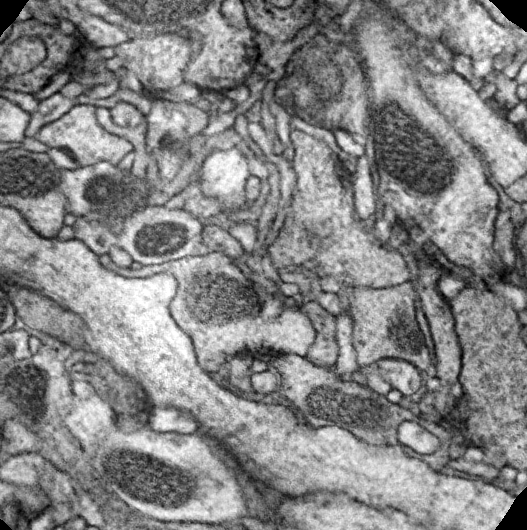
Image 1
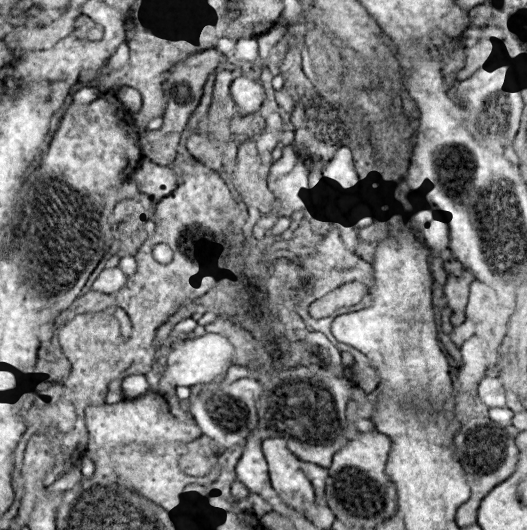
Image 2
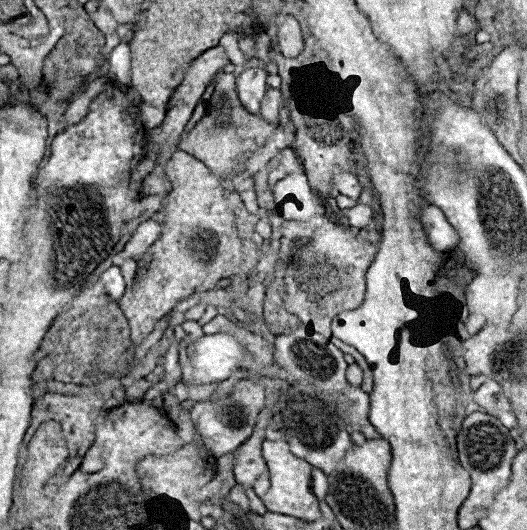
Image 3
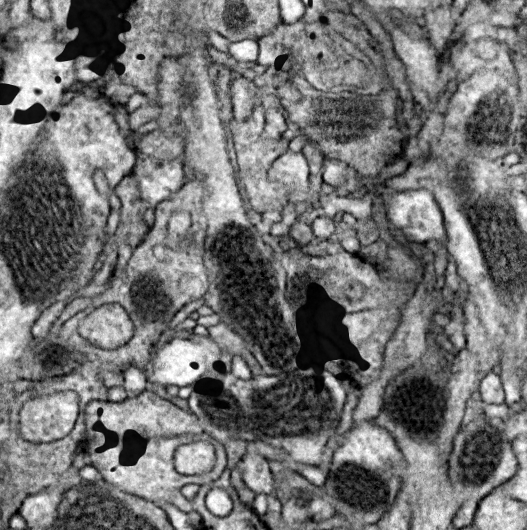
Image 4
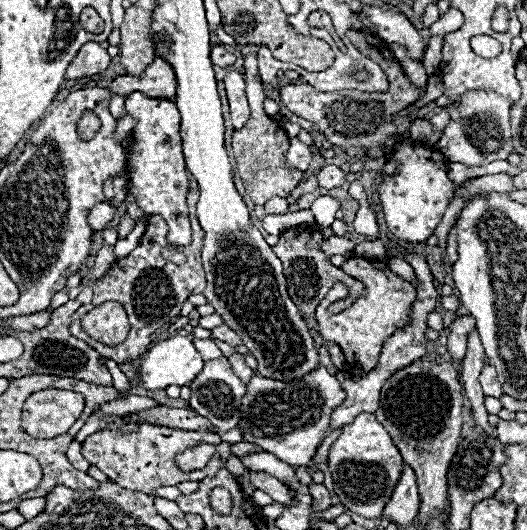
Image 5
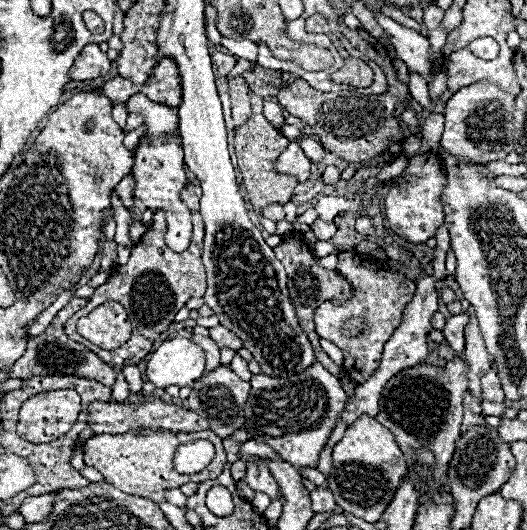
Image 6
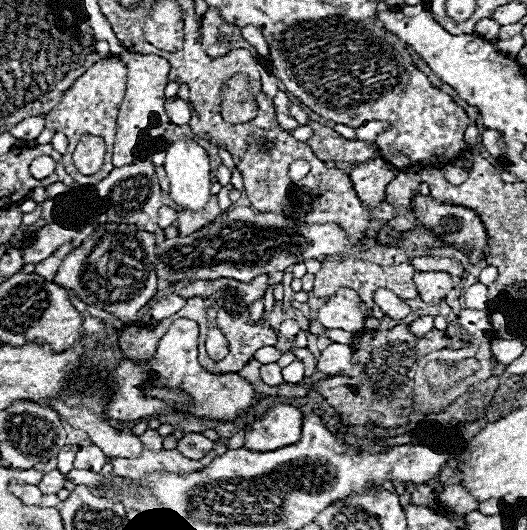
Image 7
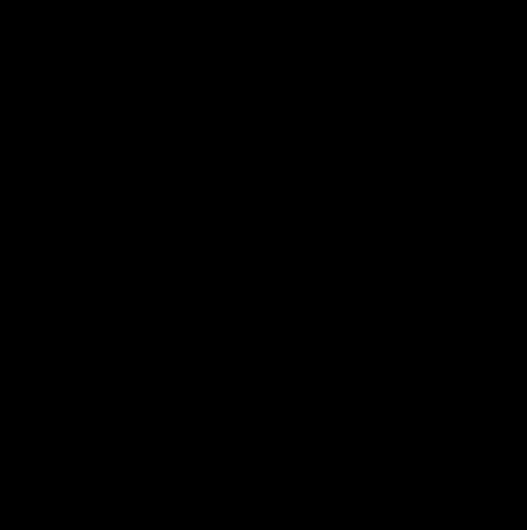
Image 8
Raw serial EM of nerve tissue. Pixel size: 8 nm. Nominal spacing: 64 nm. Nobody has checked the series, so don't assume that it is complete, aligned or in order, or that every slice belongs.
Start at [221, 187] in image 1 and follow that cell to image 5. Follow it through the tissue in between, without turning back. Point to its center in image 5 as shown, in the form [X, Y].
[176, 362]

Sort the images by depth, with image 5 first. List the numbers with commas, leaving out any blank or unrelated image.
5, 6, 4, 7, 2, 3, 1

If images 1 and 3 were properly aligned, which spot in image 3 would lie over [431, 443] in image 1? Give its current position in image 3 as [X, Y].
[283, 21]

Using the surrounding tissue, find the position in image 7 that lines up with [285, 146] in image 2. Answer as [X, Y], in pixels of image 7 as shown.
[374, 313]

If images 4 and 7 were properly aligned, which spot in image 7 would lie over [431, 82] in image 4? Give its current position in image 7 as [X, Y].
[403, 470]

